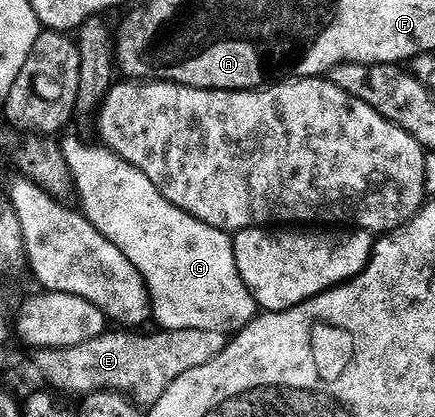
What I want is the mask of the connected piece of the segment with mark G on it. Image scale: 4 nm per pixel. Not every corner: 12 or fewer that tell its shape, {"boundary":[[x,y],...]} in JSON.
{"boundary":[[60,142],[84,213],[143,273],[163,330],[260,306],[231,234],[105,147]]}

